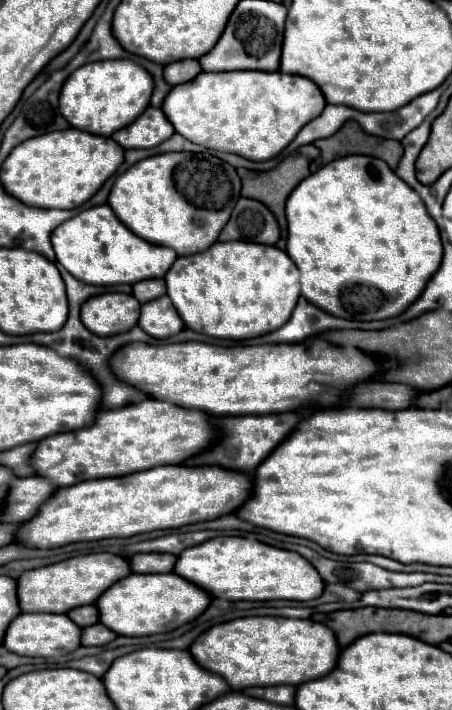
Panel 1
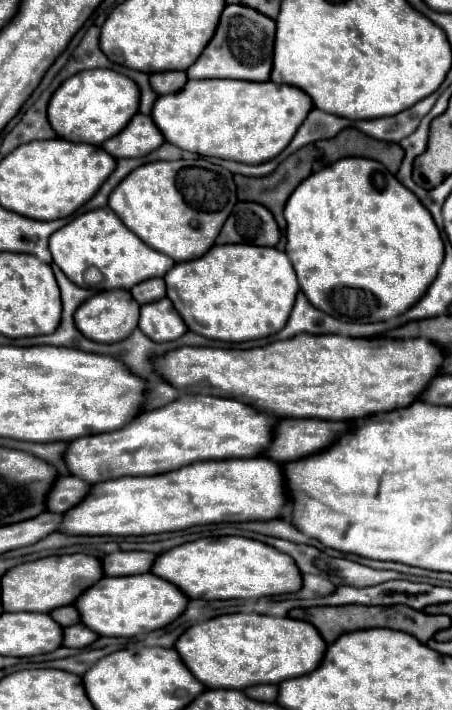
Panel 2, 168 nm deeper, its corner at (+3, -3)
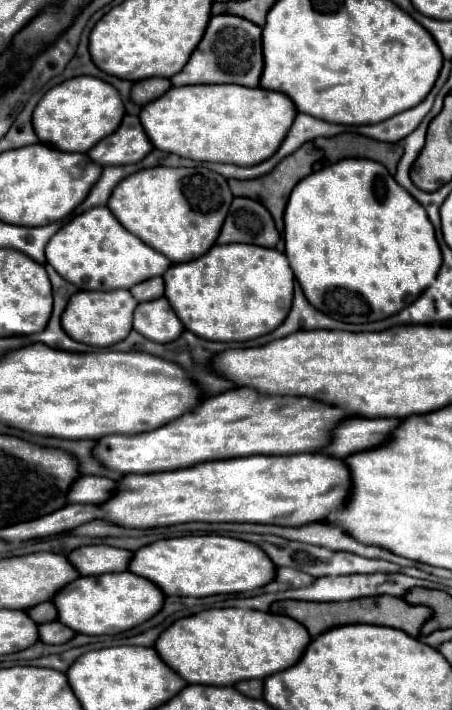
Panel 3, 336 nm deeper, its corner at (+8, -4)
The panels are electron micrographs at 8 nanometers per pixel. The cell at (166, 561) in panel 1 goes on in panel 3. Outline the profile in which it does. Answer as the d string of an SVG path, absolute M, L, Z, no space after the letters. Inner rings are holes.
M84 545L66 555L80 575L102 575L126 571L132 553L110 545Z

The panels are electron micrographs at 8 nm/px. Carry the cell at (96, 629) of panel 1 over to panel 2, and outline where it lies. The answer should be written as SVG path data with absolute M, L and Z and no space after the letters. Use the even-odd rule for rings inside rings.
M75 624L75 626L65 628L63 644L65 644L67 648L87 648L87 646L91 646L97 638L99 638L99 634L91 632L85 624Z

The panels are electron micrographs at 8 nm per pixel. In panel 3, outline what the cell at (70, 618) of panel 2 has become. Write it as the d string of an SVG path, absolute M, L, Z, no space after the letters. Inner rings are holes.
M50 601L38 605L36 609L28 609L26 613L28 613L28 617L30 617L32 621L36 621L36 623L48 623L48 621L54 621L54 619L56 619L56 611L54 611L54 607L52 607Z

